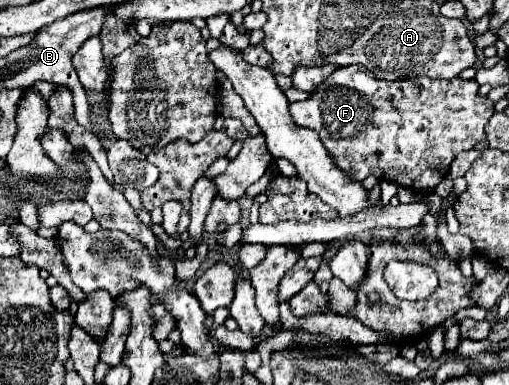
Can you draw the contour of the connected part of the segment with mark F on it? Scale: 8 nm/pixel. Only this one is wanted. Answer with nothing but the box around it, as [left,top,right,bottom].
[289,64,493,193]

